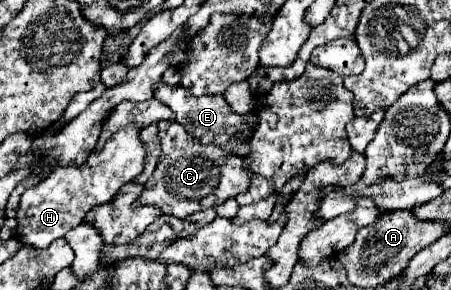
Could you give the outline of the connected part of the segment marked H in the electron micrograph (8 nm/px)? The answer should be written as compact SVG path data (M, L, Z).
M128 125L112 135L100 153L92 151L82 167L58 167L42 183L24 191L16 213L16 239L36 249L48 247L52 241L64 237L72 227L78 227L94 205L108 203L118 189L124 183L130 183L138 173L142 173L142 169L144 145L140 143L140 131Z

